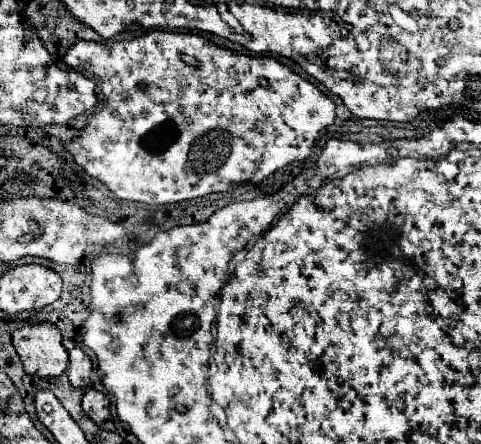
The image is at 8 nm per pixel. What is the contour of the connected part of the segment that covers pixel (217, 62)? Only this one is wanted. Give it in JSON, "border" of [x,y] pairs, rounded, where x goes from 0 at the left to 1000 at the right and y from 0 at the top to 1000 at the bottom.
{"border":[[[324,68],[324,72],[308,72],[279,90],[262,90],[262,95],[162,90],[150,108],[137,113],[133,140],[150,158],[158,158],[200,185],[212,185],[212,239],[204,239],[200,257],[191,257],[179,270],[179,284],[170,293],[162,293],[162,302],[146,320],[133,320],[133,333],[183,396],[220,414],[225,428],[237,441],[245,441],[249,450],[279,450],[279,455],[304,455],[304,459],[362,459],[362,455],[399,450],[399,446],[441,437],[441,432],[474,432],[491,414],[503,414],[503,410],[545,410],[570,383],[578,383],[603,365],[632,360],[644,347],[644,333],[661,306],[661,297],[674,293],[678,284],[686,284],[699,266],[699,234],[678,212],[669,212],[649,185],[640,185],[628,171],[620,171],[615,162],[607,162],[595,144],[586,144],[561,126],[520,131],[511,122],[491,122],[486,113],[449,104],[445,95],[420,86],[416,77],[403,77],[403,72],[328,72]]]}

